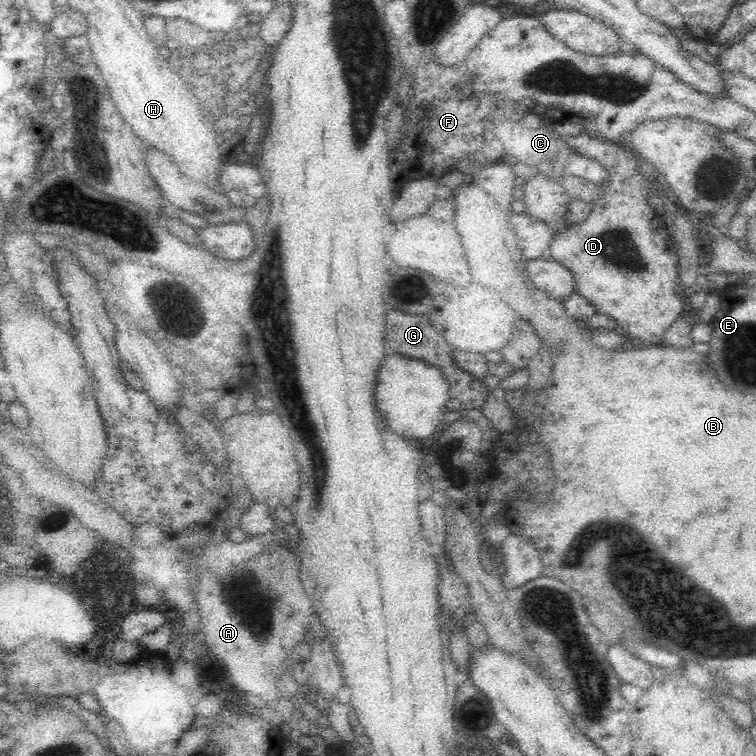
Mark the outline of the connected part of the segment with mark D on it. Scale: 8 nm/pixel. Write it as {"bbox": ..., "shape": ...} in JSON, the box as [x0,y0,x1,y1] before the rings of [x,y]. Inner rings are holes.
{"bbox":[547,134,689,344],"shape":[[[586,134],[573,142],[580,151],[604,167],[608,180],[596,183],[599,198],[590,202],[591,215],[586,221],[568,225],[564,230],[555,232],[547,257],[570,270],[579,295],[596,308],[597,326],[605,322],[622,332],[632,344],[662,344],[666,330],[687,307],[681,287],[687,282],[689,263],[686,253],[673,248],[668,218],[656,207],[657,202],[666,197],[665,188],[626,145]]]}

